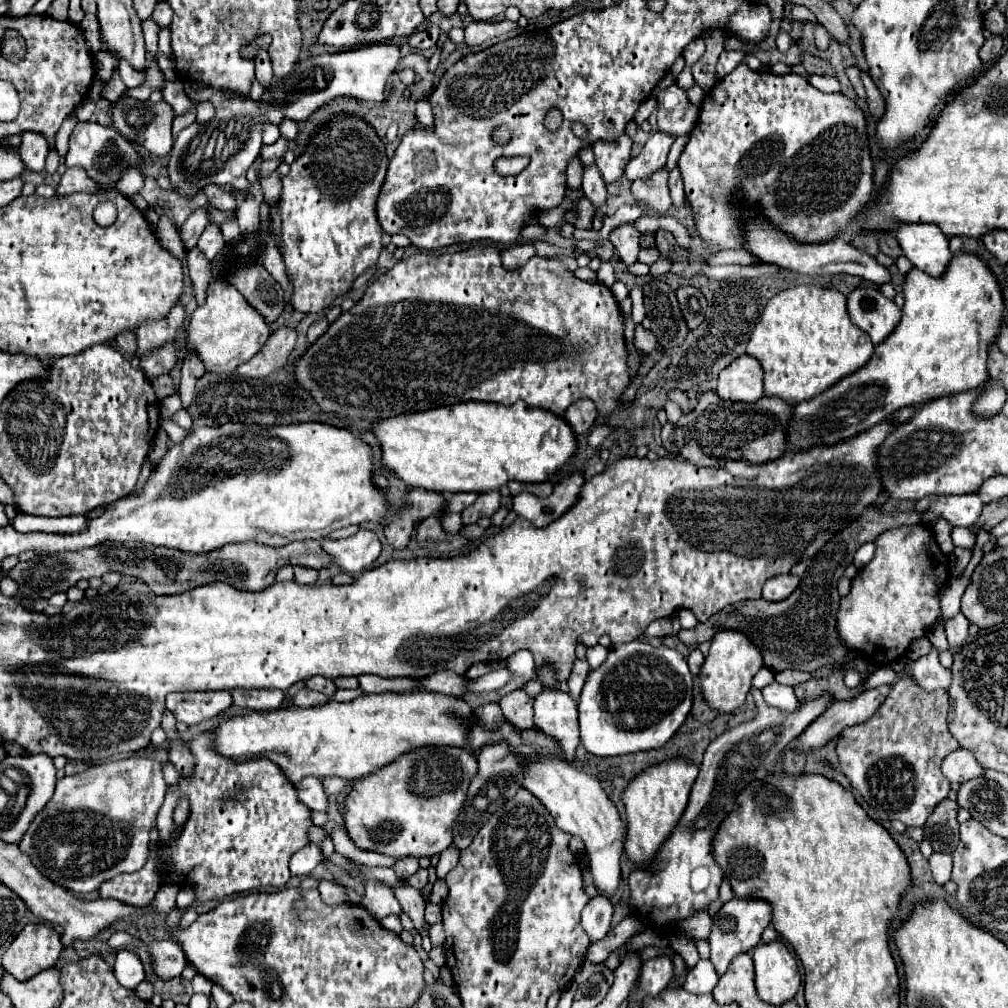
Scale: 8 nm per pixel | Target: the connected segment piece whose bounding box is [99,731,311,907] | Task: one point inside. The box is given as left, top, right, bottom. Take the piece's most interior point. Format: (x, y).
(245, 823)

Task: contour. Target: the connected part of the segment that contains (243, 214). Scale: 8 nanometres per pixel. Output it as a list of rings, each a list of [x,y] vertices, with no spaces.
[[[252,165],[247,172],[247,179],[251,181],[247,199],[239,205],[237,213],[237,221],[241,227],[241,233],[255,233],[259,227],[259,207],[263,203],[263,189],[259,183],[259,173]]]

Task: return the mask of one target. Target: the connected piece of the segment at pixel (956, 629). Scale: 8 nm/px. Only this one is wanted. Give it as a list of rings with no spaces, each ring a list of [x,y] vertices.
[[[959,613],[953,619],[946,621],[945,632],[949,647],[953,651],[961,649],[963,643],[967,641],[967,635],[969,635],[969,621],[967,621],[967,617],[963,613]]]

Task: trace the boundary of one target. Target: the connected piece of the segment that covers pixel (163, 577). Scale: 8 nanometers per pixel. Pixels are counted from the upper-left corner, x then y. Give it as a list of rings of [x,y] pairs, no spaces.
[[[297,541],[279,549],[265,547],[261,543],[237,543],[201,555],[183,553],[169,547],[153,547],[147,543],[101,543],[93,549],[37,555],[27,563],[17,563],[15,569],[9,573],[9,577],[19,583],[19,591],[25,597],[43,597],[43,599],[49,599],[53,593],[67,591],[79,579],[101,577],[107,571],[131,575],[147,583],[153,595],[177,595],[215,581],[227,583],[241,591],[263,591],[269,585],[273,585],[275,575],[283,565],[325,569],[333,565],[333,559],[323,551],[321,541]]]

